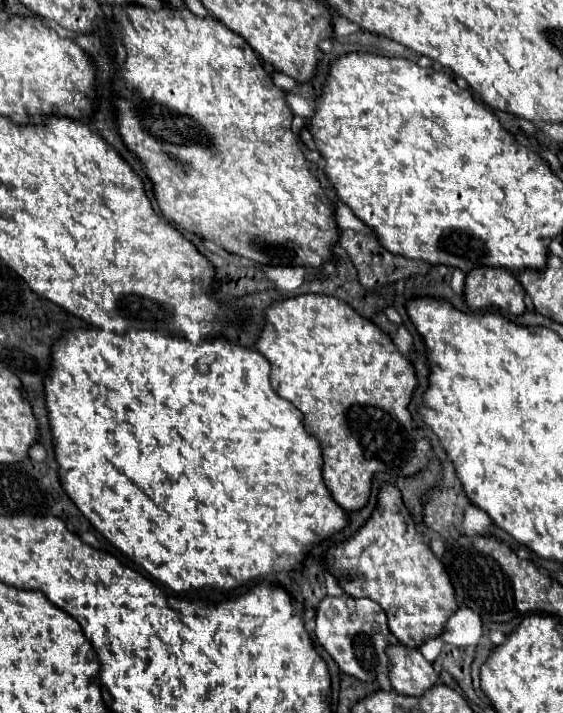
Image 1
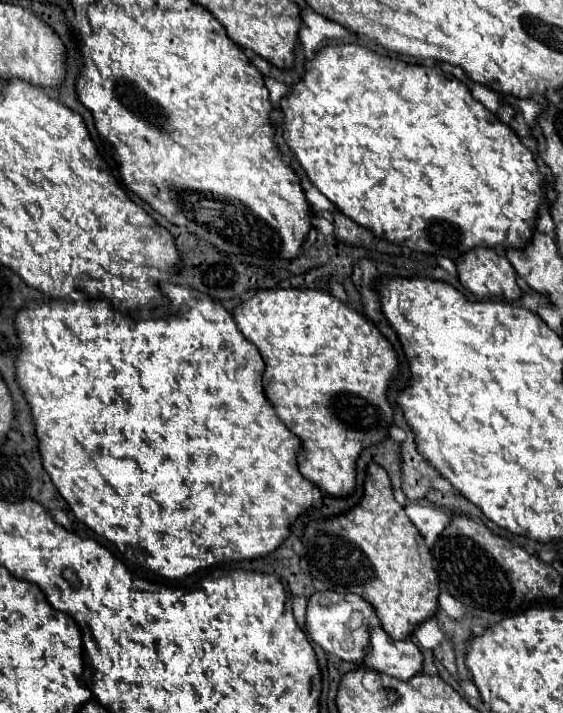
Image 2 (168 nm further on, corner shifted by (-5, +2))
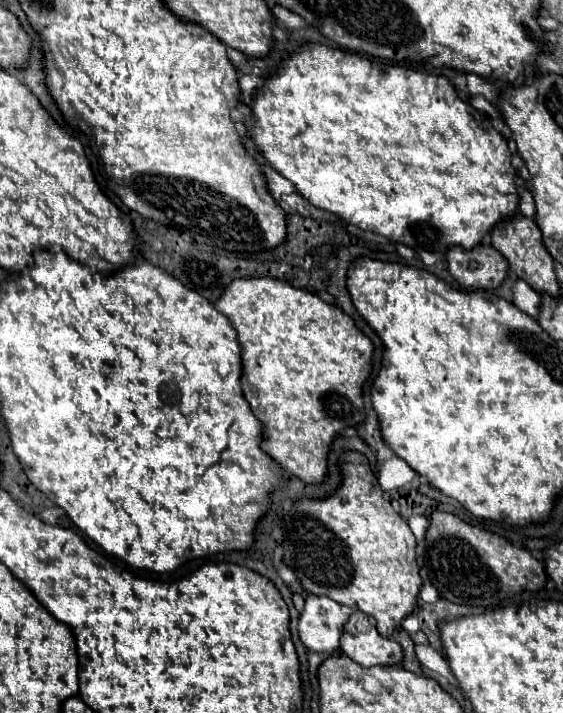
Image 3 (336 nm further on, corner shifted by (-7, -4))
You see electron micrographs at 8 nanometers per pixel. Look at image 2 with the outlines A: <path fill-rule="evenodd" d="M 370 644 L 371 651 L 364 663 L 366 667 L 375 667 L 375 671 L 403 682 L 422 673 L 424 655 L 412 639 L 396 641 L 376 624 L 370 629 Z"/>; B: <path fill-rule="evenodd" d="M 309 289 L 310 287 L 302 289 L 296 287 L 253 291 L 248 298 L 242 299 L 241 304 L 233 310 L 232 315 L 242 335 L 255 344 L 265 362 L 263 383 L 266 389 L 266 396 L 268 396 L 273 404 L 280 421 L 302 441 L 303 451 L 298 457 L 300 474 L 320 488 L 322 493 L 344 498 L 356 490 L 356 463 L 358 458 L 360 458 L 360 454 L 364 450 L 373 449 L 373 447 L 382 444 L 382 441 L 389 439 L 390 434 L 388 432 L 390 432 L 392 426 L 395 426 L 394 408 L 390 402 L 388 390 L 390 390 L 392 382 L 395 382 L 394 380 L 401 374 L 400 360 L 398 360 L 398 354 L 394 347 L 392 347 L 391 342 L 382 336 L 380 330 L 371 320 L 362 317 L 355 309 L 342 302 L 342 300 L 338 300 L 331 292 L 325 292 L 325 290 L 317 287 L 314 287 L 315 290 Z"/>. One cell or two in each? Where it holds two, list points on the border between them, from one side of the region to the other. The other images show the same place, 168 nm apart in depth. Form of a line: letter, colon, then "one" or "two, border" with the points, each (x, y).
A: one
B: one

